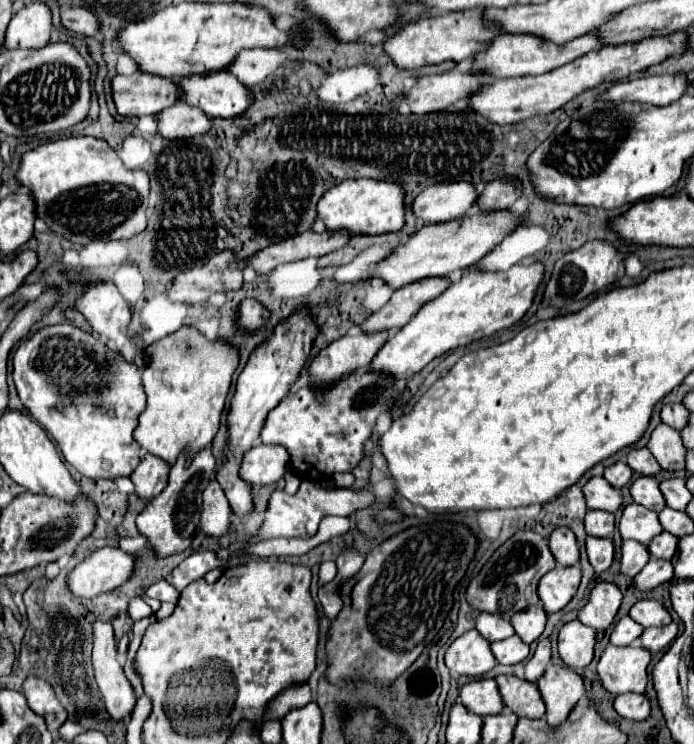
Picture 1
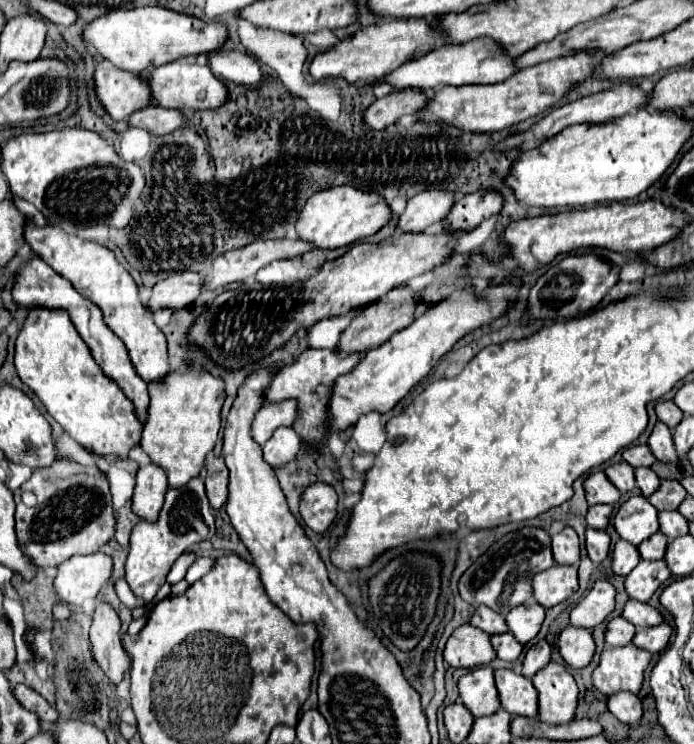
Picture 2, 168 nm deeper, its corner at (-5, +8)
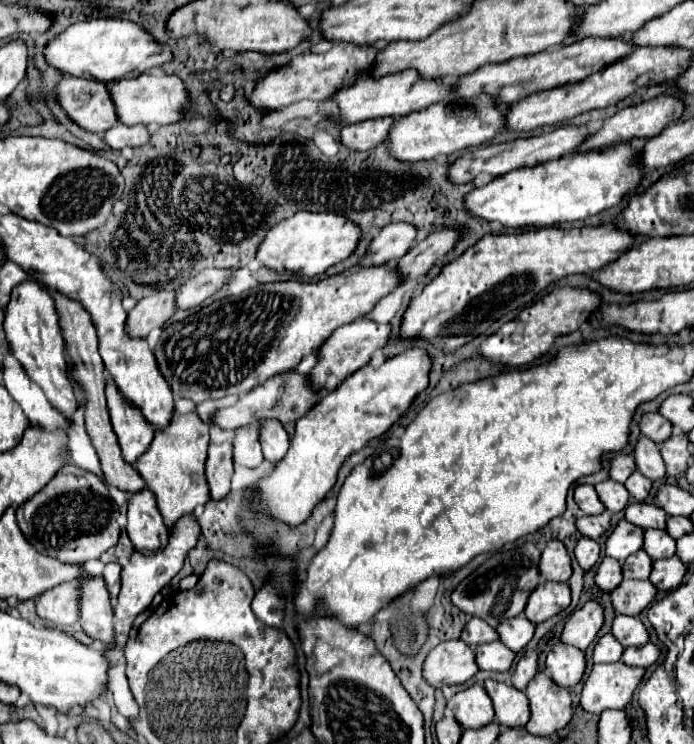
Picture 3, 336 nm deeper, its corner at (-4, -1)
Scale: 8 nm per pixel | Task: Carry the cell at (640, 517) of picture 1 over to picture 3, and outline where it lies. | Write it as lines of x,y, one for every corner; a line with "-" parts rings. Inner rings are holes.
621,520
605,542
605,554
623,564
625,558
635,554
641,546
643,546
643,530
635,528
633,524
627,524
627,520

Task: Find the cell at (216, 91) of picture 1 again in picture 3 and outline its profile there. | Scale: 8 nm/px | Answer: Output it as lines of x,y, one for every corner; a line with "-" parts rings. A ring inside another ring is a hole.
143,74
133,80
119,80
111,86
111,100
115,106
117,122
135,126
135,124
145,124
145,126
163,126
171,122
179,122
183,118
183,112
189,110
189,94
181,78
169,76
169,74

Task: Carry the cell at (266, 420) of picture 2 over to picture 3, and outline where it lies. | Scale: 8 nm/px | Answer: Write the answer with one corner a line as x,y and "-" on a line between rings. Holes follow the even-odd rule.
243,426
235,432
235,442
233,442
233,462
247,466
247,468
257,468
261,464
261,448
259,448
259,434
255,426

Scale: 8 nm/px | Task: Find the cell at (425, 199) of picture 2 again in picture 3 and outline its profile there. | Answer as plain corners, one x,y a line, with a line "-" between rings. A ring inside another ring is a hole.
403,222
389,224
377,234
377,238
373,238
373,242
367,248
365,258
359,264
369,262
377,266
377,264
387,264
387,262
397,262
407,254
415,236
417,236
417,230
411,224
403,224

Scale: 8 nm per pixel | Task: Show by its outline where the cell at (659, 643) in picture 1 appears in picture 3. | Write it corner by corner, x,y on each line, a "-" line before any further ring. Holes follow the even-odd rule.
647,642
645,646
639,646
639,648
627,648
621,658
623,658
623,662
625,662
627,666
649,668
651,664
657,662
659,654
661,654
659,648
657,648
655,644
651,644
651,642

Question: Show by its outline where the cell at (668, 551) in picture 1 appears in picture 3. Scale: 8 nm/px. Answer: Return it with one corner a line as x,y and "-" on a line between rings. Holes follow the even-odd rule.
639,550
635,554
631,554
625,562
623,562
623,578
635,578
635,580
645,580
651,574
651,558

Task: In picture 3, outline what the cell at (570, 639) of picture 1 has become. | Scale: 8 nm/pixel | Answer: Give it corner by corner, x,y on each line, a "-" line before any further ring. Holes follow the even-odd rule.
557,642
545,658
545,668
557,686
575,686
585,672
585,654
563,642

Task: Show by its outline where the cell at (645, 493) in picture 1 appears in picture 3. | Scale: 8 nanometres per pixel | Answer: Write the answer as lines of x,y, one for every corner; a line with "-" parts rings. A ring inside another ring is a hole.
633,472
627,482
625,482
625,488
627,492
633,496
635,502
645,502
649,498
649,492
651,492
651,480
647,480
643,474
639,472

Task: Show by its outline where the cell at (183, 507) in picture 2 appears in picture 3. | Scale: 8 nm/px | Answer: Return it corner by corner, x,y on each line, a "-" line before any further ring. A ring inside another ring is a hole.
183,516
183,520
179,520
175,524
173,536
169,538
167,548
163,548
163,552
159,552
159,556
143,556
141,552
133,552
129,564
121,572
121,592
119,592
117,606
115,606
117,620
135,618
143,610
149,608
155,594
159,594
171,582
171,578
181,570
183,560
187,558
187,552
191,548
195,548
195,544
199,542
199,534
201,534
201,530
199,530
197,520
193,516

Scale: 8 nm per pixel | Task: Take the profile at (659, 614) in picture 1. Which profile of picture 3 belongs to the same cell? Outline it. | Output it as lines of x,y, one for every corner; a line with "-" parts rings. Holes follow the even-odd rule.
615,616
611,632
623,644
623,648
643,646
645,642
649,642
649,634
647,634
647,630
645,630
645,626
643,626
643,622
639,618

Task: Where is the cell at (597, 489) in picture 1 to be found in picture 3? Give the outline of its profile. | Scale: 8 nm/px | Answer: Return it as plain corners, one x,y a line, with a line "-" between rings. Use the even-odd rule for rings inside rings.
579,484
575,488
575,502
583,514
601,514
603,504
591,484

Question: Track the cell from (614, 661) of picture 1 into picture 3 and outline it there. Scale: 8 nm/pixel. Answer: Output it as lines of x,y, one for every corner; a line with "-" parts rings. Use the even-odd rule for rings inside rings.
621,660
615,664
595,664
581,692
581,708
589,714
623,710
641,684
643,674
643,668
631,668

